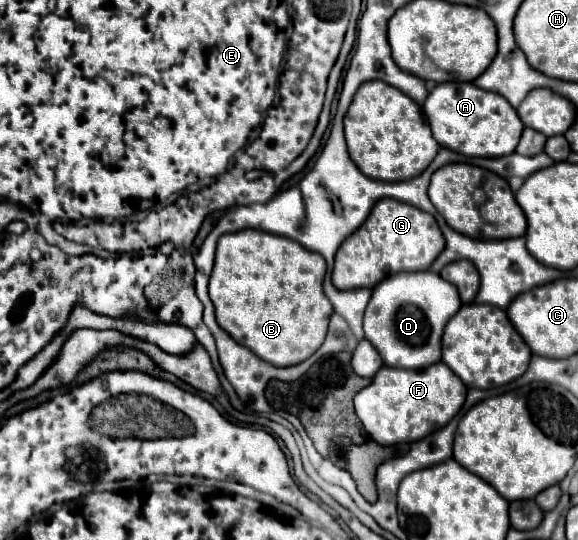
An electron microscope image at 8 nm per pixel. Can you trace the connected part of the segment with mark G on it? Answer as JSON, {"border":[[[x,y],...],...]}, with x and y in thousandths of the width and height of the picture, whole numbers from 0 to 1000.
{"border":[[[661,367],[637,407],[595,444],[581,470],[574,522],[585,537],[647,533],[657,519],[689,504],[740,500],[754,474],[768,463],[768,437],[747,396],[727,393],[713,378],[682,367]]]}

